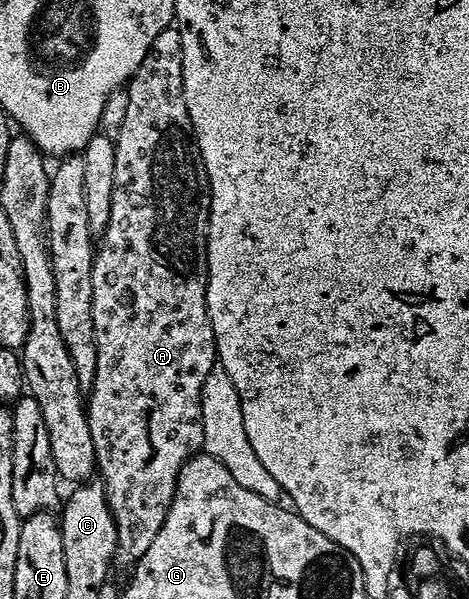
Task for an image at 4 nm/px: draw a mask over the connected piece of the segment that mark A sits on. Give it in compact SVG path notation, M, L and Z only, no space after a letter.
M169 26L166 30L162 30L162 34L158 34L158 38L154 38L154 42L150 42L150 50L146 50L146 58L142 58L142 66L138 66L138 70L134 70L132 79L129 80L126 85L126 91L130 98L130 103L126 105L126 118L122 122L122 126L118 130L118 138L115 140L114 202L110 202L110 222L106 226L103 236L99 237L96 257L94 258L94 270L92 271L92 281L94 282L94 302L92 303L92 309L94 310L94 342L98 346L98 366L94 370L94 386L92 387L91 392L87 393L86 396L86 411L88 413L88 425L90 426L90 438L94 438L94 454L96 455L98 480L99 483L103 485L106 502L108 503L109 510L111 510L113 520L117 526L116 546L121 553L124 551L125 554L129 556L129 561L135 562L139 560L142 554L146 554L146 550L150 550L150 546L154 542L155 536L158 535L158 530L162 528L162 522L166 520L166 514L170 510L170 502L174 498L174 490L176 489L178 474L182 470L182 466L190 457L197 455L204 447L204 439L202 438L202 382L206 382L210 370L217 367L218 357L216 354L214 330L212 329L212 323L208 317L208 307L206 306L206 286L208 285L208 207L210 206L210 198L208 197L208 175L206 174L204 163L200 157L200 151L196 145L196 137L192 134L190 114L186 110L184 75L182 74L182 34L180 33L179 28Z

